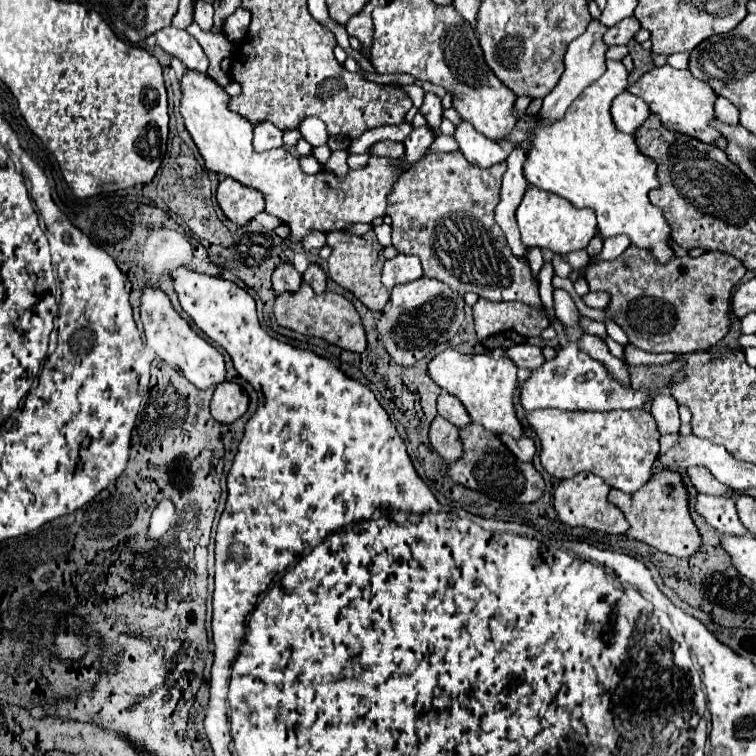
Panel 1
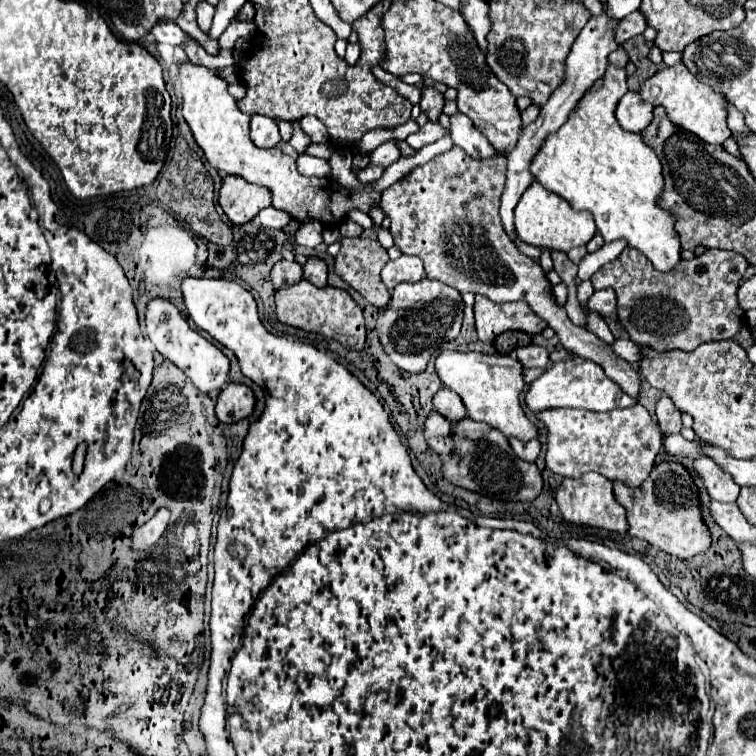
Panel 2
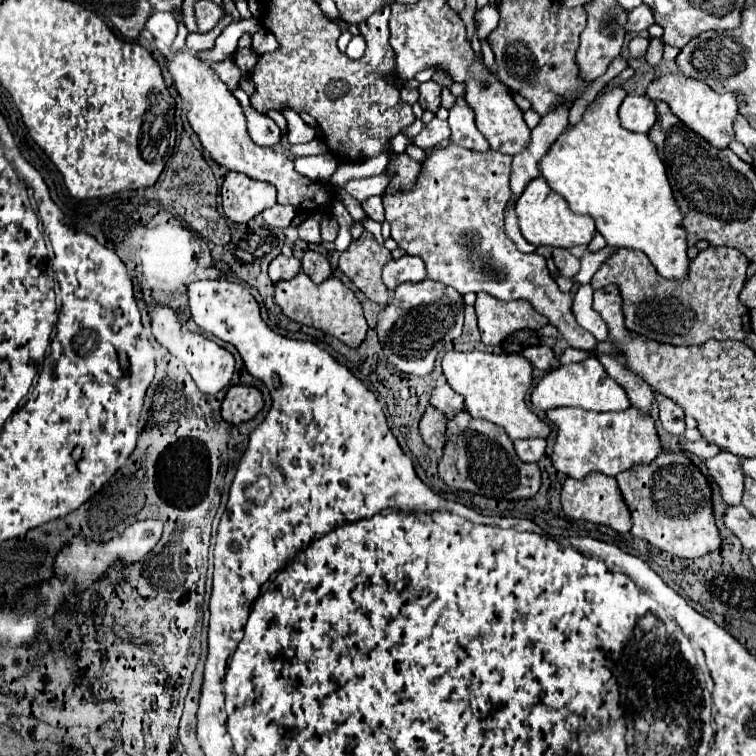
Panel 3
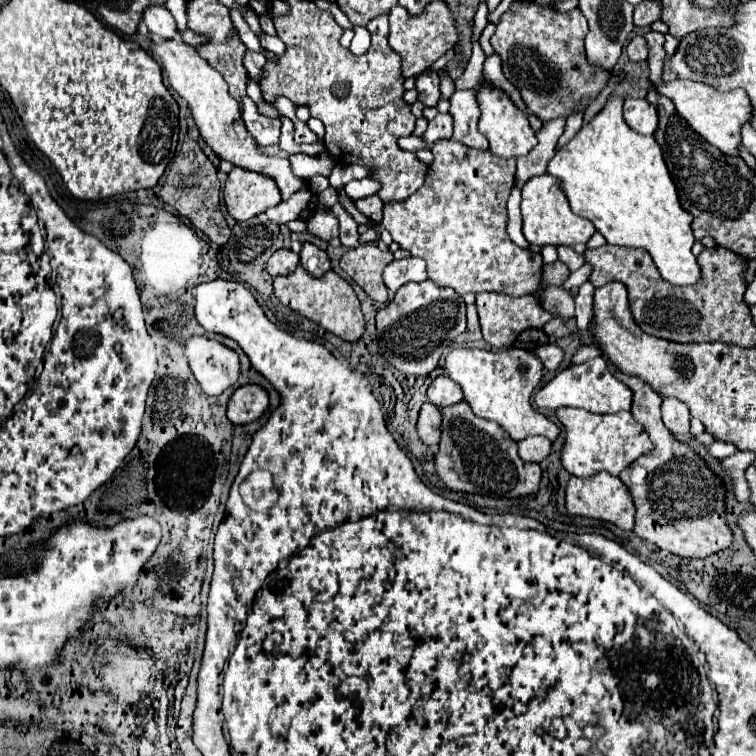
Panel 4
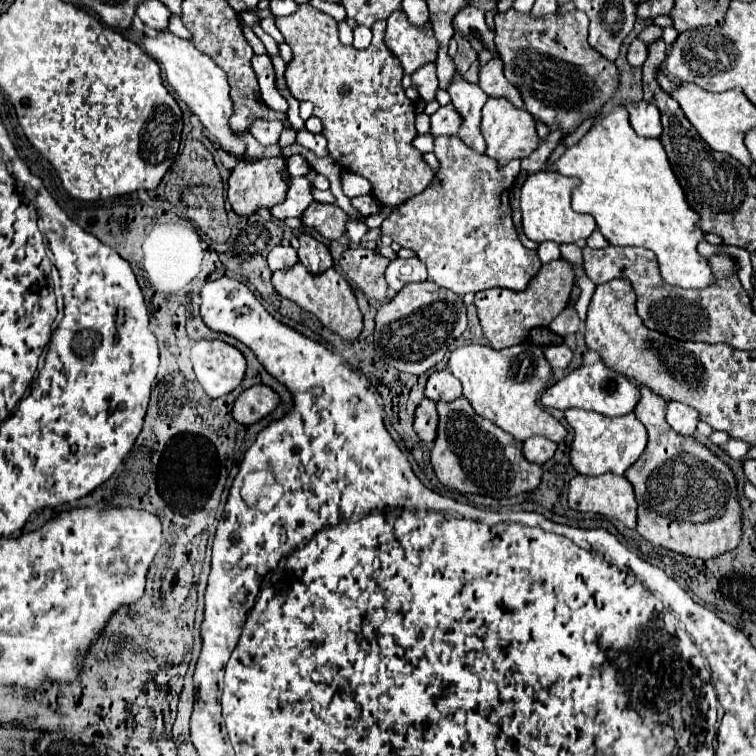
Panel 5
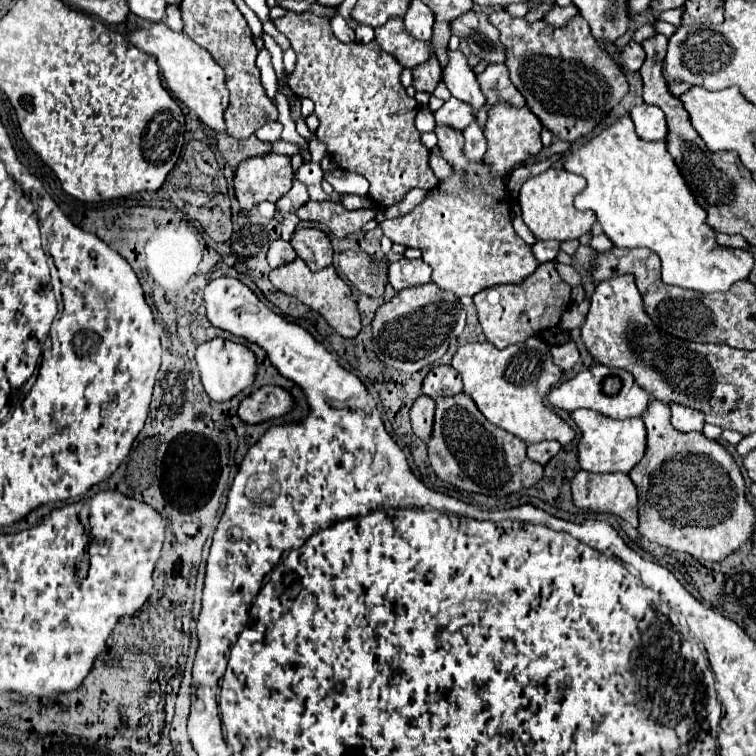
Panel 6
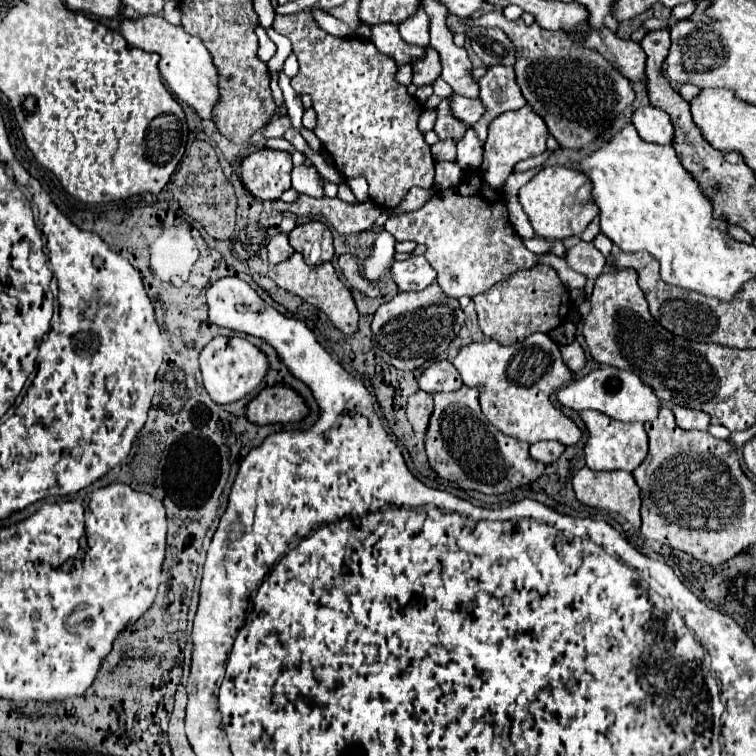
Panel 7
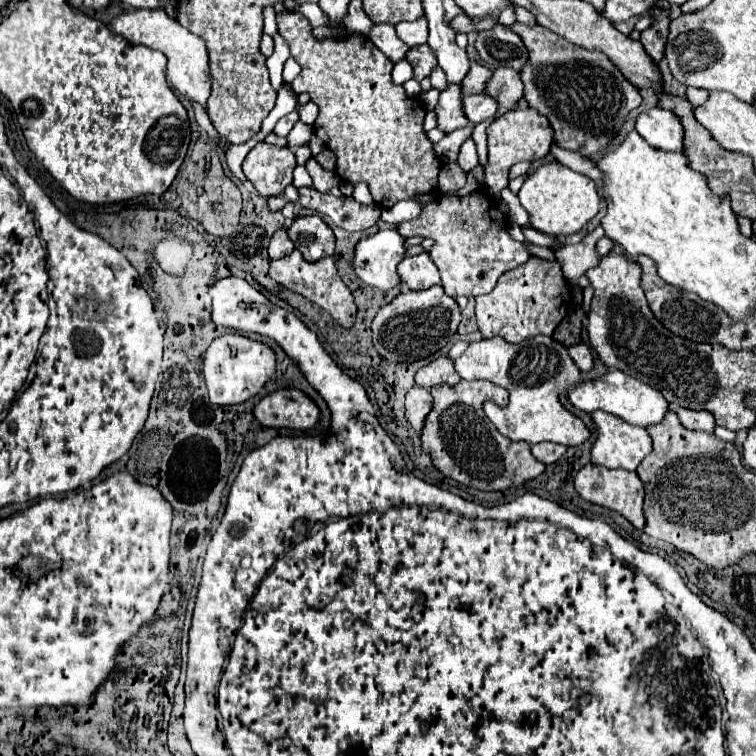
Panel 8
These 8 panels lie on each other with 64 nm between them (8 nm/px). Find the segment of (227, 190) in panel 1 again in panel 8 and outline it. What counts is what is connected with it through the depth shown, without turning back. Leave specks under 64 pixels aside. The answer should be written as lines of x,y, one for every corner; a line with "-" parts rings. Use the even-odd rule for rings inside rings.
266,142
256,144
242,164
246,180
250,180
258,194
266,198
282,194
282,190
292,182
294,168
296,160
290,148
270,146

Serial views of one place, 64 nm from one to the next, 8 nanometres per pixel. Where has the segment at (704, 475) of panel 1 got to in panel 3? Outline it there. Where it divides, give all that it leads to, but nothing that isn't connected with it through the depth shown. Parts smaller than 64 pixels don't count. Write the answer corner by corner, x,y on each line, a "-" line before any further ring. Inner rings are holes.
720,452
714,458
704,460
706,470
712,482
718,486
722,500
730,506
740,504
740,496
744,492
744,476
740,470
740,460
742,458
732,456
728,452

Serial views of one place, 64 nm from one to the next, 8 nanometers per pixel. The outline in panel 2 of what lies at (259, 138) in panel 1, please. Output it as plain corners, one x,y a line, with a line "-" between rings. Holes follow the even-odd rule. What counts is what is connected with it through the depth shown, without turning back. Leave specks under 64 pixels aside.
252,116
252,142
258,148
274,148
280,144
280,132
278,124
274,120
268,120
266,116

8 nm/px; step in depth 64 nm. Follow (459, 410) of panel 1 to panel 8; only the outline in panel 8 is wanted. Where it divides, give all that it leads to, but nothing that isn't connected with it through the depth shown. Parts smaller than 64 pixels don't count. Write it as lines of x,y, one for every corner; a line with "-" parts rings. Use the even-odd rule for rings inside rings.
440,356
416,372
416,384
422,388
432,388
442,384
454,386
458,382
460,382
460,376
454,370
454,362
448,356

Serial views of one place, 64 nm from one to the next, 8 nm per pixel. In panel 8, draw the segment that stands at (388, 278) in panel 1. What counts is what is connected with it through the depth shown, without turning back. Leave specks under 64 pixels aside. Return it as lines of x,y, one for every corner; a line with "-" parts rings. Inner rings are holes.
426,252
412,258
404,258
398,264
398,276
408,290
424,290
434,284
440,284
440,272

